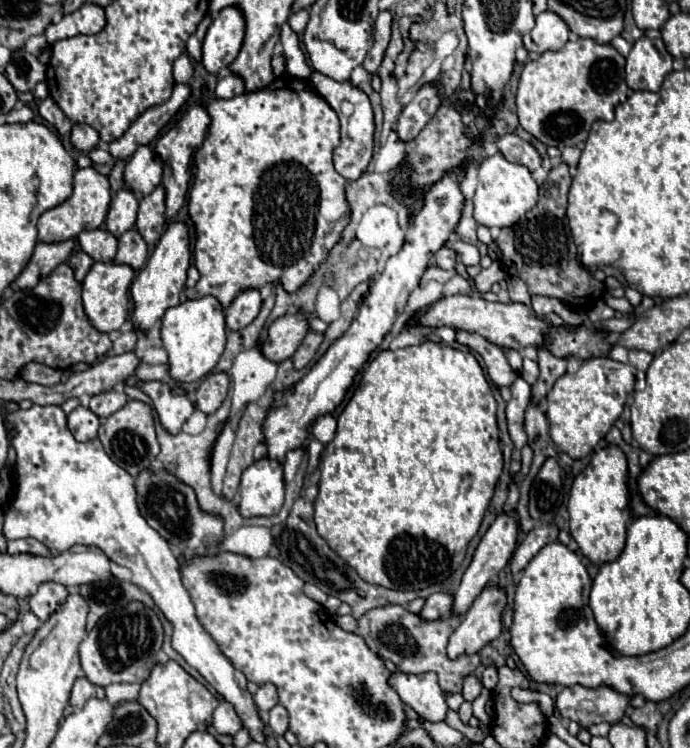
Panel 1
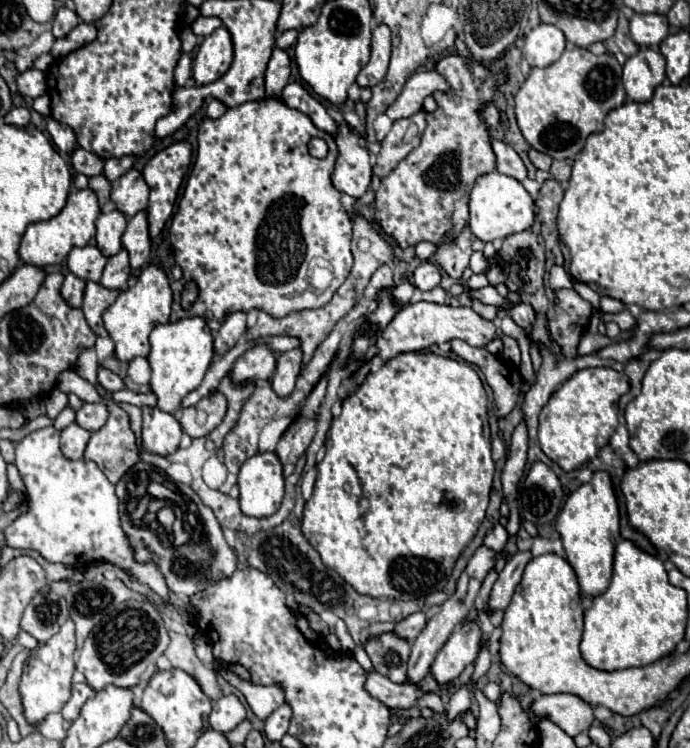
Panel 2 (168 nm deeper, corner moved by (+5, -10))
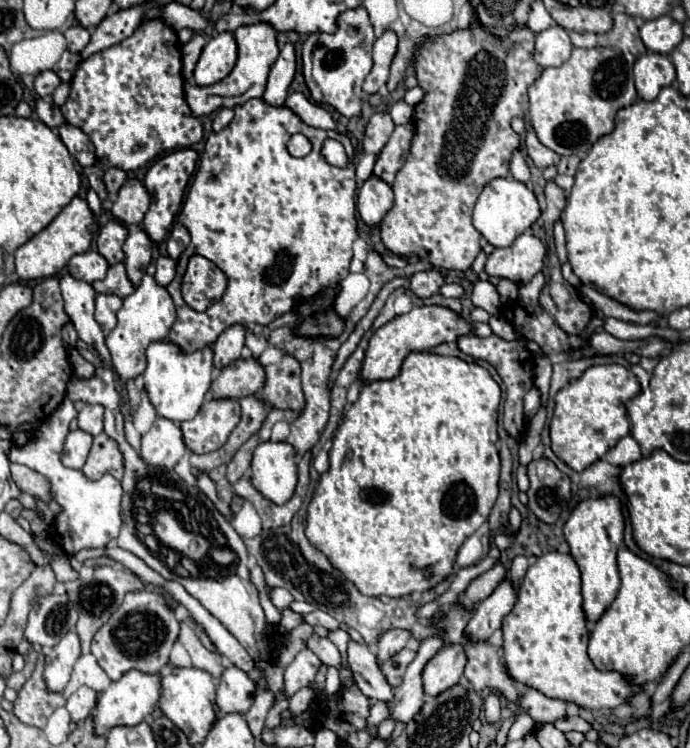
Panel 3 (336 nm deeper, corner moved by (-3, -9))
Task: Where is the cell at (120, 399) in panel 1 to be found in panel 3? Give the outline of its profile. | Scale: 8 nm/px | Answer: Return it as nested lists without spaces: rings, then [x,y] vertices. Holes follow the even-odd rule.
[[[80,405],[78,411],[78,427],[90,435],[100,435],[102,433],[102,417],[104,409],[102,405]]]

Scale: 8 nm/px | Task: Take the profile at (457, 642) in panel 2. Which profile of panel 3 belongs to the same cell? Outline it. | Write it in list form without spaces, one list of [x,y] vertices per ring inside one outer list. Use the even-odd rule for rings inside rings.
[[[444,645],[424,667],[424,695],[438,695],[458,683],[466,665],[466,655],[460,645]]]

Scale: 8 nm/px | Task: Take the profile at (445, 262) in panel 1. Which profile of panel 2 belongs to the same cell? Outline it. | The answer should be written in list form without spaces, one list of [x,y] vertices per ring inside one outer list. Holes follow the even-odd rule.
[[[424,262],[414,270],[412,282],[420,290],[432,290],[432,288],[436,288],[440,284],[440,278],[442,278],[440,268],[436,264],[432,264],[432,262]]]

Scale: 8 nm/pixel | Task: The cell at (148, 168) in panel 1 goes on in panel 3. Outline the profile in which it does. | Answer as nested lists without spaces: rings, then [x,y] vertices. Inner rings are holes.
[[[130,179],[120,187],[118,199],[112,205],[112,215],[124,225],[140,225],[148,207],[150,207],[148,191],[138,179]]]

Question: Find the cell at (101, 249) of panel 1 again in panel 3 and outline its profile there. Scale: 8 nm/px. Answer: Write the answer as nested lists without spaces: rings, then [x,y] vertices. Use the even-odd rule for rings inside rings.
[[[90,249],[90,251],[82,253],[82,255],[74,255],[68,261],[68,273],[74,279],[86,281],[86,283],[94,283],[94,281],[106,277],[106,271],[108,271],[106,259],[94,249]]]

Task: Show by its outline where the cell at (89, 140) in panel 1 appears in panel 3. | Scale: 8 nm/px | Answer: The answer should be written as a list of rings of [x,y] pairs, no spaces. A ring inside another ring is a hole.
[[[38,99],[38,101],[36,101],[34,111],[36,111],[36,115],[38,115],[50,129],[56,129],[56,127],[60,127],[60,125],[64,123],[64,117],[62,117],[60,109],[58,109],[56,105],[52,105],[52,103],[46,103],[44,99]]]

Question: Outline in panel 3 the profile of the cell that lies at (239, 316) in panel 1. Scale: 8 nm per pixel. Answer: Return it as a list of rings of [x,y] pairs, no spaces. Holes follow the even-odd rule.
[[[232,325],[226,331],[220,333],[216,339],[216,345],[212,347],[214,351],[214,367],[222,369],[236,359],[240,359],[240,351],[244,347],[244,327],[242,325]]]

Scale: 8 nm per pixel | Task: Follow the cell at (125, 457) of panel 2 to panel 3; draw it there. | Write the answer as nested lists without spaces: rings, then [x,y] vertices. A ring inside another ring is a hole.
[[[104,433],[96,435],[82,473],[92,481],[96,481],[98,477],[102,477],[102,473],[110,473],[116,479],[122,479],[122,471],[124,471],[124,463],[116,441],[112,441]]]

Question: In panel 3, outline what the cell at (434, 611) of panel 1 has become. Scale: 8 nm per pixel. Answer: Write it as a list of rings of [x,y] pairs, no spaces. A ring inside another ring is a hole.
[[[390,629],[386,631],[380,639],[378,639],[378,665],[382,665],[384,661],[388,661],[394,653],[402,651],[406,641],[410,639],[410,633],[404,631],[404,629]]]

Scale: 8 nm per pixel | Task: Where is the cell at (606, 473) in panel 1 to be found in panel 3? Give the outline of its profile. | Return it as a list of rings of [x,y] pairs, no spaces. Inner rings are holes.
[[[612,495],[580,501],[564,525],[564,537],[570,545],[570,555],[574,557],[582,573],[582,609],[588,621],[598,621],[598,617],[602,617],[602,613],[612,605],[618,593],[620,577],[616,565],[616,551],[622,543],[622,533],[624,517],[620,511],[620,501]]]

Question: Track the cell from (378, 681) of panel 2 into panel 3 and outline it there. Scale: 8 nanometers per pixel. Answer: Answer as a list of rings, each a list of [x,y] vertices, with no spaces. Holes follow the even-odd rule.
[[[350,639],[348,649],[346,649],[346,657],[348,657],[350,671],[354,673],[356,685],[366,697],[380,699],[380,701],[392,699],[392,687],[388,685],[382,671],[378,669],[376,655],[370,653],[366,643],[356,643]]]

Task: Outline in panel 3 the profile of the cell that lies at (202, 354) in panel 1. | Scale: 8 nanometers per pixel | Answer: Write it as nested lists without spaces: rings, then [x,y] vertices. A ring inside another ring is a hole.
[[[154,341],[146,349],[146,371],[144,377],[144,391],[154,405],[156,413],[164,419],[170,419],[174,423],[190,421],[196,417],[198,409],[202,407],[204,395],[210,389],[212,381],[212,349],[198,349],[192,355],[180,353],[176,345],[170,341]]]

